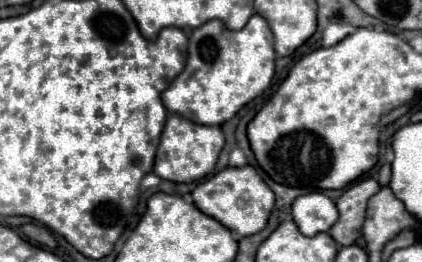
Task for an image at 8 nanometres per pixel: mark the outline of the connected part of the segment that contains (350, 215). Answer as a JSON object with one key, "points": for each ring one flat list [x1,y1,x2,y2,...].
{"points":[[374,178,360,180,352,184,336,202,340,218,332,226,330,236,340,246,354,244,362,234,362,224,366,218,366,202,380,190,380,184]]}

